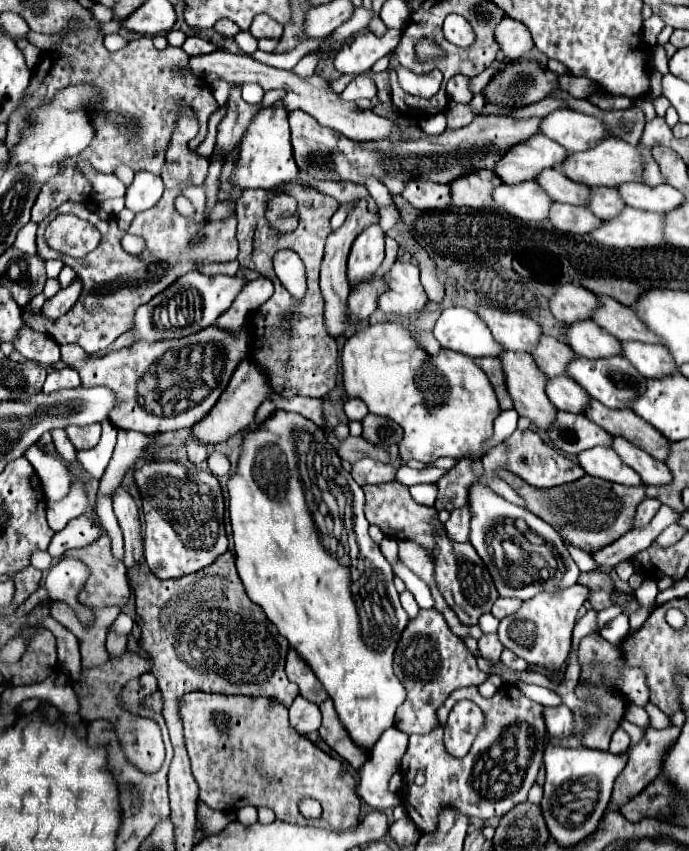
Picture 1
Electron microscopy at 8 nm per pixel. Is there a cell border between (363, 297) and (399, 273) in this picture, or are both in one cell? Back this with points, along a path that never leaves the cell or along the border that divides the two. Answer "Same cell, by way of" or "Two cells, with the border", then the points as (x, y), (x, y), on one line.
Two cells, with the border (377, 308), (378, 296), (382, 294), (382, 292), (385, 292), (387, 290), (387, 284), (385, 283), (384, 277)

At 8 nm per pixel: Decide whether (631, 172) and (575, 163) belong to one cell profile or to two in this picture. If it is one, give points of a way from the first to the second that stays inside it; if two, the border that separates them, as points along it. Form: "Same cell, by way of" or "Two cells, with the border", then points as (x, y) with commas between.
Same cell, by way of (604, 164)

